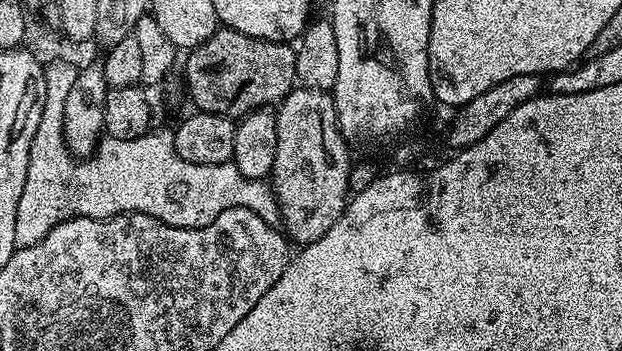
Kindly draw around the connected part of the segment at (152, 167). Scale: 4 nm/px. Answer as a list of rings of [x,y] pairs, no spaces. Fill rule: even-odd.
[[[37,127],[39,137],[33,135],[35,149],[29,147],[29,164],[31,165],[31,177],[25,175],[27,193],[21,191],[23,205],[17,203],[19,214],[19,246],[24,249],[41,239],[53,228],[63,221],[69,221],[73,217],[88,217],[89,219],[101,219],[117,217],[120,213],[144,213],[150,217],[161,219],[173,227],[205,227],[221,215],[229,207],[245,207],[251,209],[265,223],[273,226],[280,224],[278,200],[272,186],[266,180],[254,181],[241,171],[231,161],[220,165],[198,165],[197,163],[185,163],[181,155],[177,155],[174,132],[155,133],[148,132],[141,139],[113,139],[104,136],[98,144],[97,151],[86,159],[72,156],[68,152],[67,144],[63,139],[62,129],[40,129]]]

